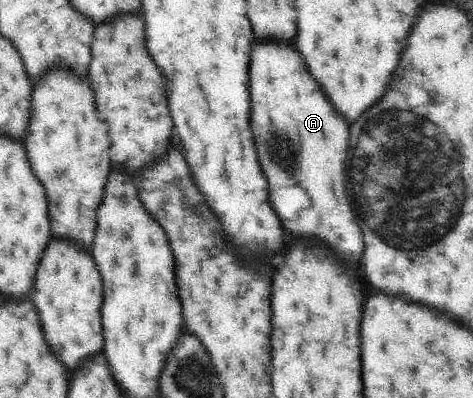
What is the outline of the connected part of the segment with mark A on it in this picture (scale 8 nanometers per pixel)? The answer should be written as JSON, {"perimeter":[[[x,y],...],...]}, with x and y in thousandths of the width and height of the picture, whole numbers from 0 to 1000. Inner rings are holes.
{"perimeter":[[[537,103],[529,133],[524,193],[529,193],[524,204],[529,249],[533,249],[529,319],[541,344],[541,369],[550,369],[545,374],[550,415],[571,465],[571,505],[579,515],[584,540],[592,545],[596,565],[609,580],[660,601],[668,590],[672,601],[689,606],[727,656],[757,661],[770,631],[770,606],[765,606],[761,565],[748,555],[748,535],[732,500],[727,399],[736,384],[736,309],[727,289],[706,274],[706,264],[685,239],[677,214],[660,198],[634,128],[617,108]]]}

